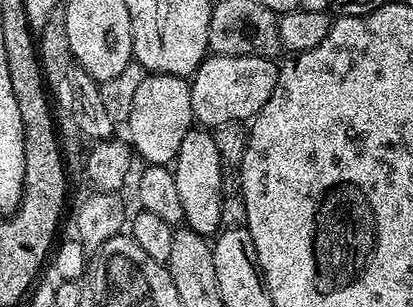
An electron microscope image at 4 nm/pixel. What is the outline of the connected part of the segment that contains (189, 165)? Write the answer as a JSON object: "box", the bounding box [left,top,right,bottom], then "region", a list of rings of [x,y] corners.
{"box":[174,128,226,236],"region":[[[193,128],[186,132],[182,148],[178,148],[174,173],[178,184],[178,200],[182,200],[182,212],[187,229],[205,236],[215,235],[221,229],[222,204],[226,195],[222,160],[218,156],[218,147],[215,146],[207,129]]]}

